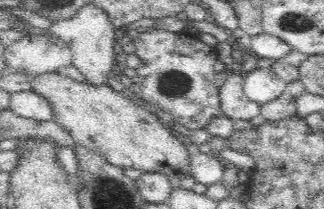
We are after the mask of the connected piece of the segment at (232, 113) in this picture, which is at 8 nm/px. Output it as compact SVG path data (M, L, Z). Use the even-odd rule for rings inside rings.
M228 72L228 77L219 89L220 111L236 121L250 121L260 114L260 107L257 102L251 101L243 91L245 83L244 75L236 75Z

